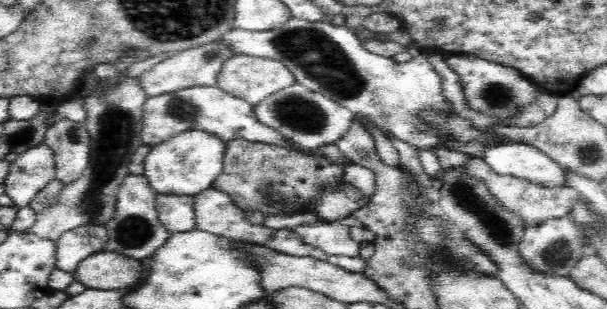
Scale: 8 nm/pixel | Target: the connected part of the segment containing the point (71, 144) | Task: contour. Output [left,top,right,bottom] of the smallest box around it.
[44,118,91,185]

